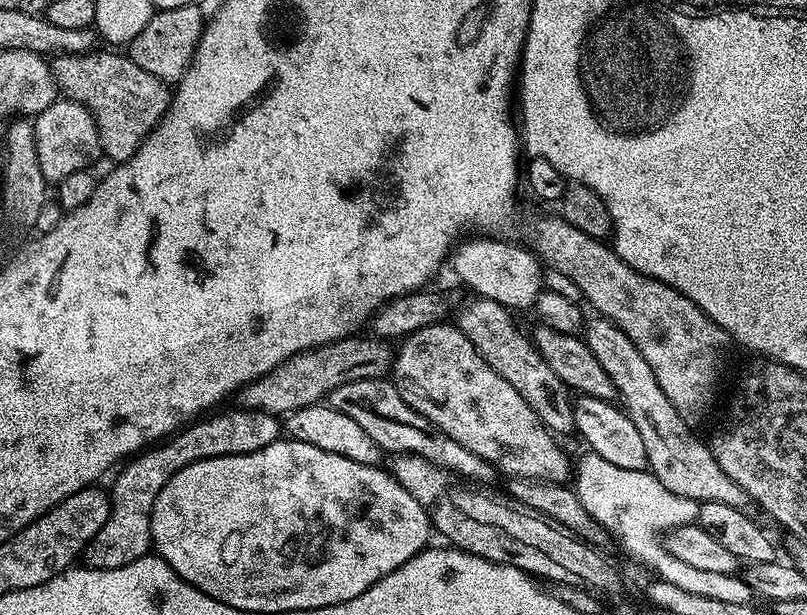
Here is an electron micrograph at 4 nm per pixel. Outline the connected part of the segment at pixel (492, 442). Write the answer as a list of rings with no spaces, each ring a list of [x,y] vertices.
[[[441,322],[414,330],[399,344],[390,369],[398,394],[402,394],[404,401],[418,410],[418,414],[430,418],[430,422],[434,422],[442,434],[450,434],[458,446],[466,446],[466,450],[478,454],[478,458],[491,464],[497,473],[505,472],[503,475],[508,478],[517,476],[563,484],[568,480],[567,476],[573,475],[574,468],[571,463],[568,465],[567,454],[556,445],[557,437],[540,421],[538,414],[534,414],[526,398],[522,398],[522,394],[518,394],[518,390],[514,390],[514,386],[502,378],[502,374],[498,374],[480,357],[470,338],[466,338],[455,323]]]

